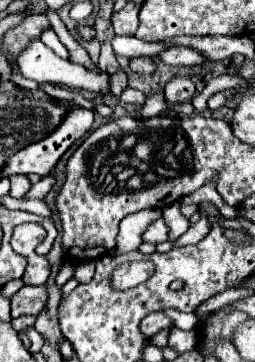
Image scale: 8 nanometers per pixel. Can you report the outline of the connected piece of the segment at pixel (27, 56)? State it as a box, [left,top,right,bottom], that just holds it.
[18,41,110,93]

